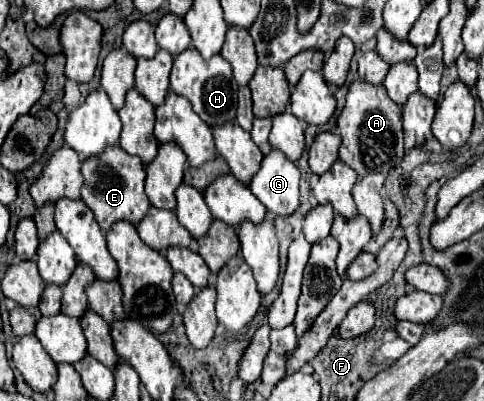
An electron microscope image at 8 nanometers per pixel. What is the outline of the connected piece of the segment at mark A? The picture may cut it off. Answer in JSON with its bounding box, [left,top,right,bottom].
[338,81,404,175]

